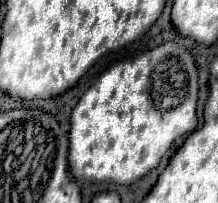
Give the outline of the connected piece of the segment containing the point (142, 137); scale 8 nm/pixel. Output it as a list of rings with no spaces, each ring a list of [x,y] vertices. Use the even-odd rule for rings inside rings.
[[[166,42],[132,60],[113,65],[86,90],[70,116],[70,172],[78,180],[132,184],[154,170],[176,138],[190,134],[198,126],[198,68],[188,48]]]

